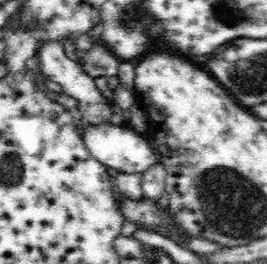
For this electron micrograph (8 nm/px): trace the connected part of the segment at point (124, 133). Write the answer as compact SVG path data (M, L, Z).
M84 121L84 127L79 133L89 153L96 160L99 160L102 165L105 165L108 169L114 169L118 173L144 174L152 166L161 163L161 156L158 152L154 152L154 147L150 145L148 140L128 126L114 124L94 125Z

